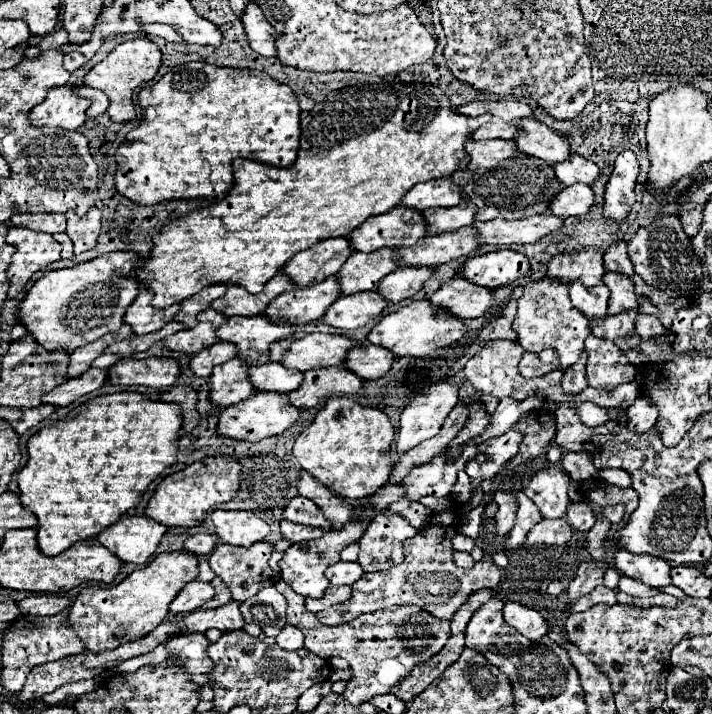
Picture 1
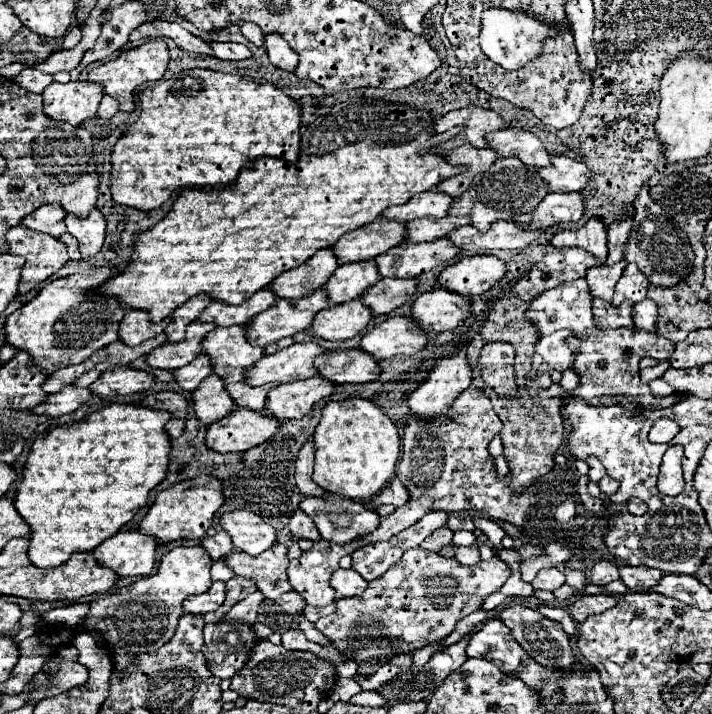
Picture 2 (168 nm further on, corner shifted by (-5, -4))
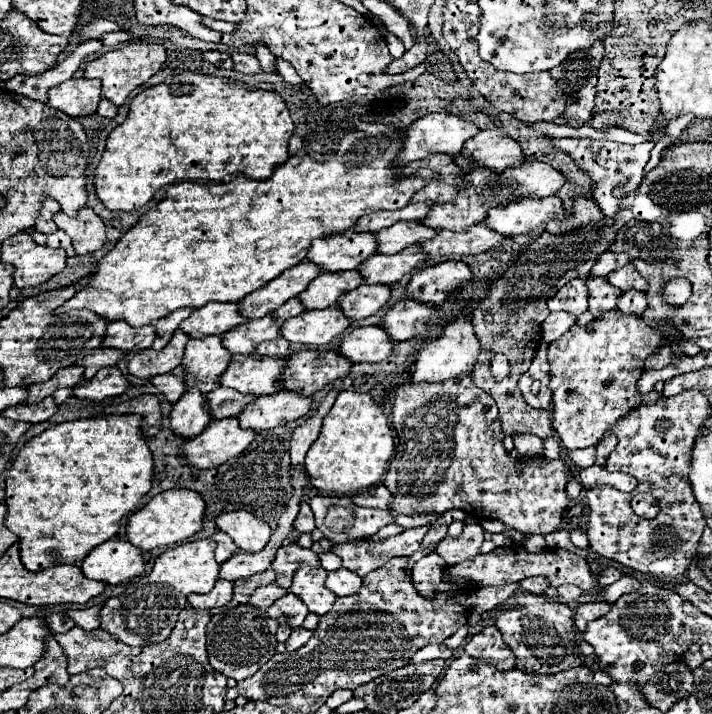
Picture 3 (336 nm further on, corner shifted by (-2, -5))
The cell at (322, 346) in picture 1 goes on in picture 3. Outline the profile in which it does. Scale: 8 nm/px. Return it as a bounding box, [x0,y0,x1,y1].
[221,354,287,394]

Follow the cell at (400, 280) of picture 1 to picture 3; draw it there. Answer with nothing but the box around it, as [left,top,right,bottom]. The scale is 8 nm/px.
[339,284,391,320]

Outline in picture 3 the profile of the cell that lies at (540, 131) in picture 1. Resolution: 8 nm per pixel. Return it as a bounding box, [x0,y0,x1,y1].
[455,130,527,172]

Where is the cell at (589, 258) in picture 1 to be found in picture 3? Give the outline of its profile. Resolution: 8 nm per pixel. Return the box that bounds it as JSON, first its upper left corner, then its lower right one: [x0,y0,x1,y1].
[547,198,601,234]

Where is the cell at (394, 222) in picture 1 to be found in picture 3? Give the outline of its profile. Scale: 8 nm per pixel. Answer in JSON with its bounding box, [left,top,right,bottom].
[307,230,377,272]

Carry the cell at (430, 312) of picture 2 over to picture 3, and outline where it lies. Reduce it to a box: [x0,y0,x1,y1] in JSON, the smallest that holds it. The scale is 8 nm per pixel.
[381,298,435,342]

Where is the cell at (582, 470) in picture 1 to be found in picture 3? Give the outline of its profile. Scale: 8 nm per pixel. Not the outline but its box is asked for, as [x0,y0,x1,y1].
[569,446,595,468]

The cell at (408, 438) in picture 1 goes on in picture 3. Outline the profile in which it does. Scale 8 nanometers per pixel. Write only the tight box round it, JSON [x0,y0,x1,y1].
[413,316,479,384]

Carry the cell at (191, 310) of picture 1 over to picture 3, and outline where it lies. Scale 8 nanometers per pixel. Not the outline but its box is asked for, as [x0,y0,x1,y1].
[153,308,191,350]

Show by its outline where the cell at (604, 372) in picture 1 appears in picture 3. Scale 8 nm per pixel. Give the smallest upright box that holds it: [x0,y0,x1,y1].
[547,312,667,450]

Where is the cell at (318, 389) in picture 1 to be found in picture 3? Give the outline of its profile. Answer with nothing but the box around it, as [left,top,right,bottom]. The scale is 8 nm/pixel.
[237,390,311,432]

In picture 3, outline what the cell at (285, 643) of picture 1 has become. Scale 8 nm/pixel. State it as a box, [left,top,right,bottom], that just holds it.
[285,628,311,652]

